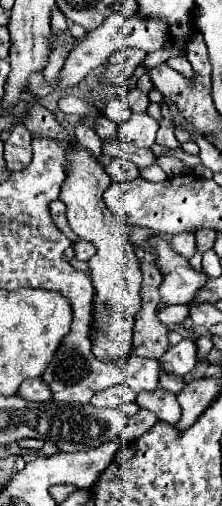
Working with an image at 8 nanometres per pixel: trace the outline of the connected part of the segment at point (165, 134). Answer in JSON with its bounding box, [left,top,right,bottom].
[156,118,180,150]

